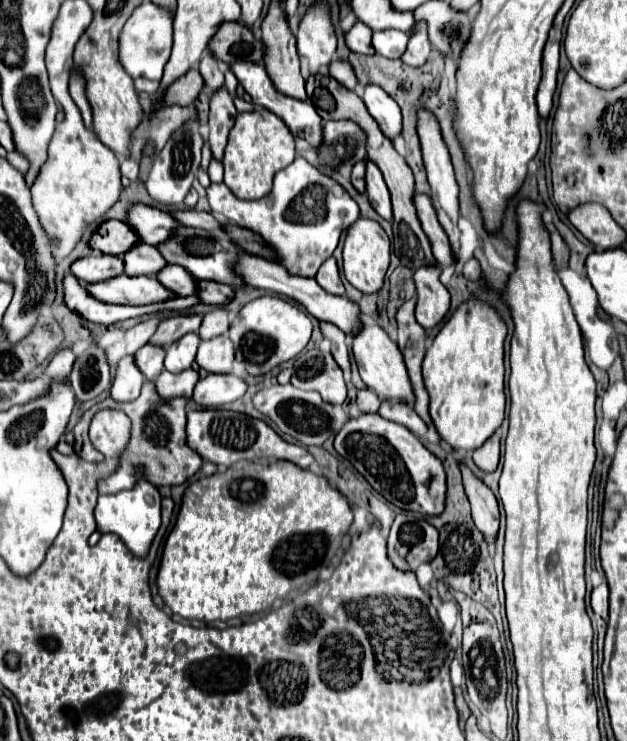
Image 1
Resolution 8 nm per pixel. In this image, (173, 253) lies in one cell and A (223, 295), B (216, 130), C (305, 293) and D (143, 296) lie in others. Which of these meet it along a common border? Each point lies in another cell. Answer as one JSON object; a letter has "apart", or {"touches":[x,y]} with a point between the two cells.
{"A":{"touches":[215,281]},"B":"apart","C":{"touches":[237,272]},"D":"apart"}

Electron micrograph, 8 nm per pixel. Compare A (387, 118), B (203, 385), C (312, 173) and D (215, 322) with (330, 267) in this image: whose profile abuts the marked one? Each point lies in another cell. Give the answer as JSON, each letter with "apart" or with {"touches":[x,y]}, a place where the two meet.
{"A":"apart","B":"apart","C":{"touches":[320,265]},"D":"apart"}

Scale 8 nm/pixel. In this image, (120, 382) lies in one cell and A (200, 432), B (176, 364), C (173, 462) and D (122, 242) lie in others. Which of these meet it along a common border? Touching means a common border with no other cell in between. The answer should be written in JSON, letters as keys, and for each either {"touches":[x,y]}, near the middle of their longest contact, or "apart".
{"A":"apart","B":"apart","C":{"touches":[131,399]},"D":"apart"}

